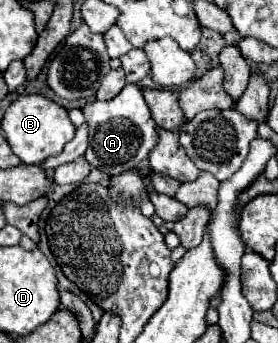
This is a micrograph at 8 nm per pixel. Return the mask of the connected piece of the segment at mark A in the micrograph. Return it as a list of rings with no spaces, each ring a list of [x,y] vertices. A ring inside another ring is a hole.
[[[127,83],[123,91],[109,101],[87,103],[83,113],[89,123],[89,147],[85,151],[85,159],[91,167],[107,175],[135,169],[157,145],[157,123],[149,113],[139,83]]]

